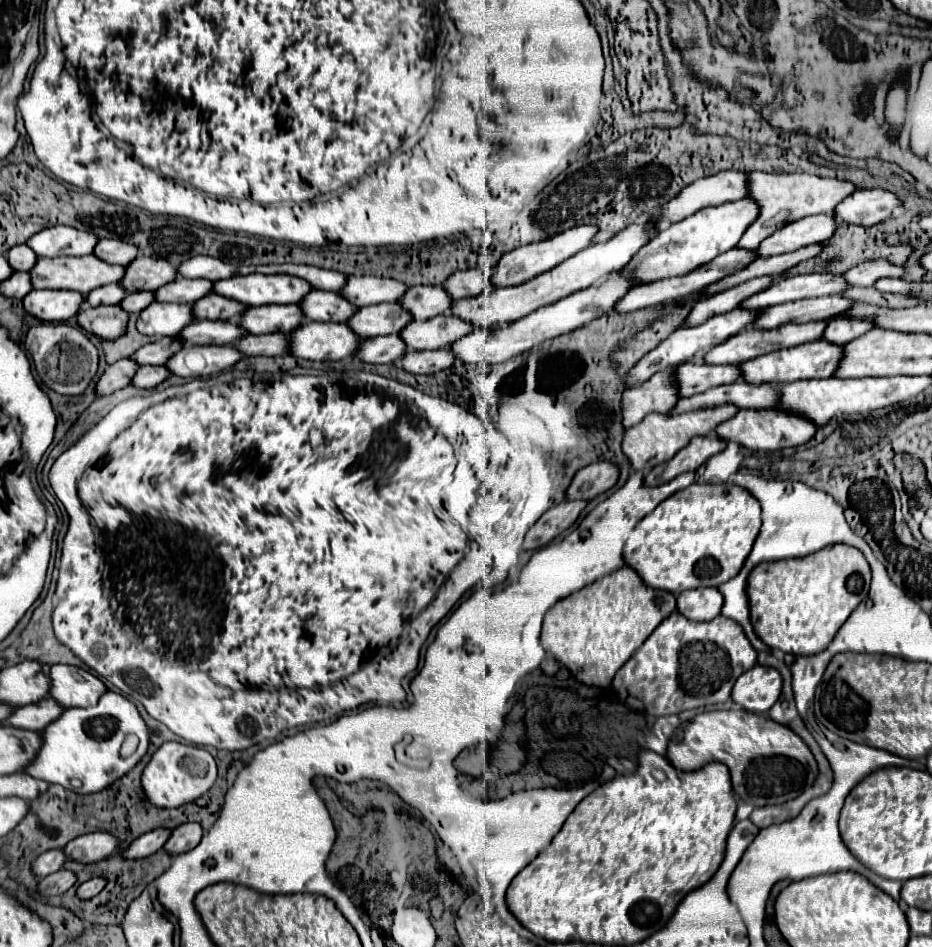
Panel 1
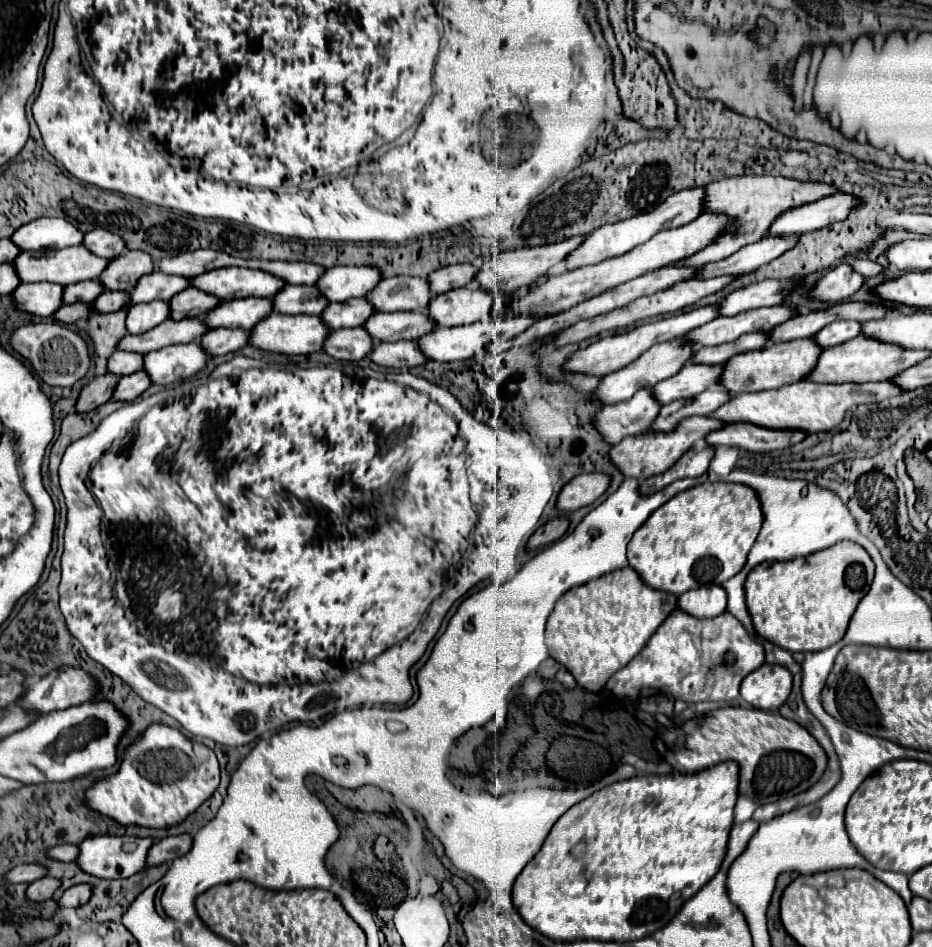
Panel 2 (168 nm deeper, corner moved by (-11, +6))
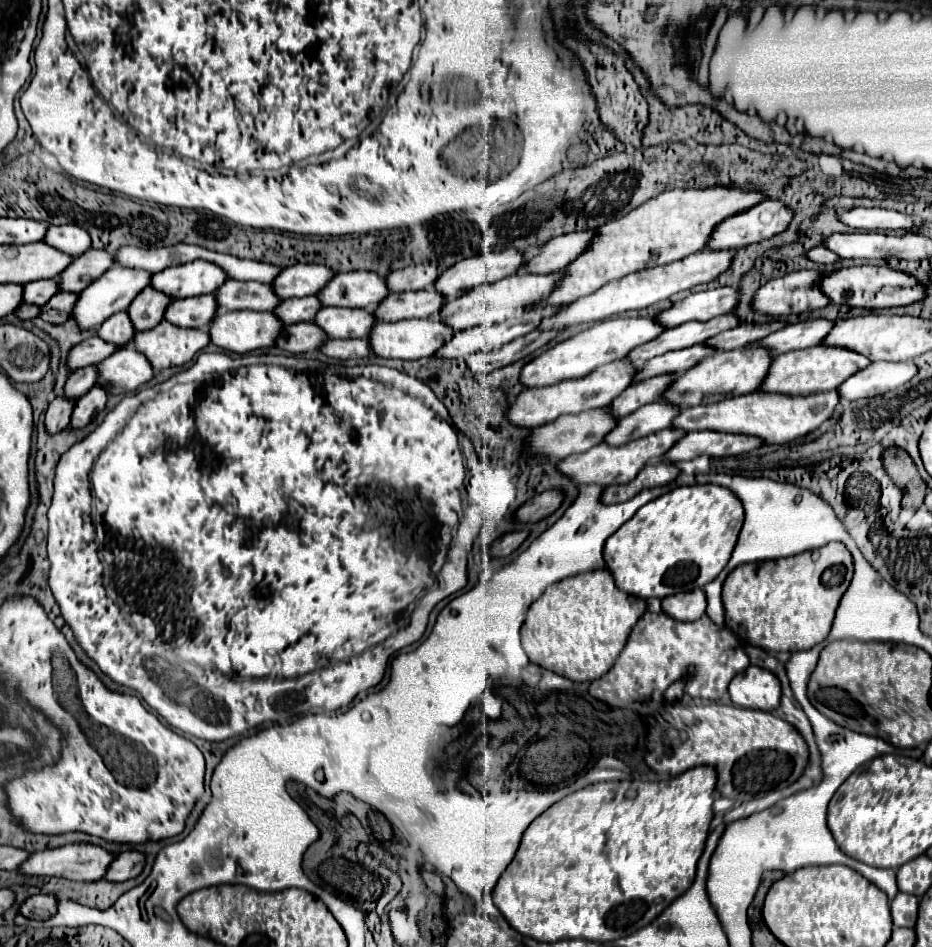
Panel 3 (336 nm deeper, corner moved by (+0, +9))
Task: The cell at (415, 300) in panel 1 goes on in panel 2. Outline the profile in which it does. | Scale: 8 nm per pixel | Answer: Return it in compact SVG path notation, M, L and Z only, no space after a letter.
M390 277L382 279L370 293L376 311L426 311L434 291L422 277Z

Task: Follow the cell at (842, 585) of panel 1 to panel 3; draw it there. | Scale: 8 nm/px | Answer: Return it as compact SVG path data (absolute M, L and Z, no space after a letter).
M829 542L823 548L807 550L797 556L779 558L771 562L753 562L737 566L723 584L721 600L725 608L725 626L745 644L765 648L769 652L797 652L809 650L823 642L835 618L837 604L847 590L853 576L853 560L845 544Z

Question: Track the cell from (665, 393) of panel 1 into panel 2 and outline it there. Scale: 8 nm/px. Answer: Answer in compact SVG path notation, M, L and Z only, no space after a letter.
M640 389L636 395L624 403L606 405L596 415L598 431L608 439L608 443L616 445L620 439L628 435L638 435L650 429L660 413L662 405L658 399L652 399L650 389Z

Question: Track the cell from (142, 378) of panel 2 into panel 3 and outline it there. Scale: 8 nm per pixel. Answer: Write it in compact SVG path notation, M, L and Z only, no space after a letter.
M93 386L85 396L81 396L81 398L75 402L69 428L71 428L71 430L85 428L91 420L95 420L95 416L103 410L105 404L107 404L107 394L105 394L105 390Z

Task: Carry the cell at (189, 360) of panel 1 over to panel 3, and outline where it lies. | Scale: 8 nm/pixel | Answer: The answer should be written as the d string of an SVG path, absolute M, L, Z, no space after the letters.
M129 344L107 356L97 364L97 384L109 394L127 394L141 388L145 382L153 378L153 368L147 358Z

